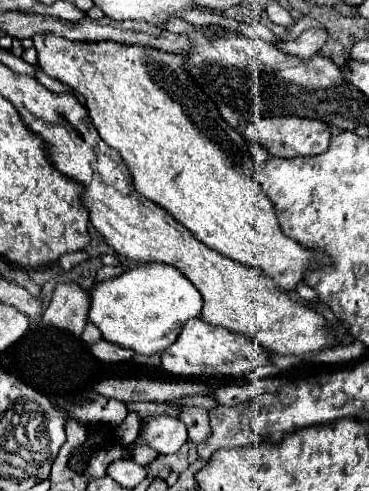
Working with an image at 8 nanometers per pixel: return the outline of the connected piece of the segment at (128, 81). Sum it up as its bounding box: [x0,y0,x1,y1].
[36,33,324,291]

